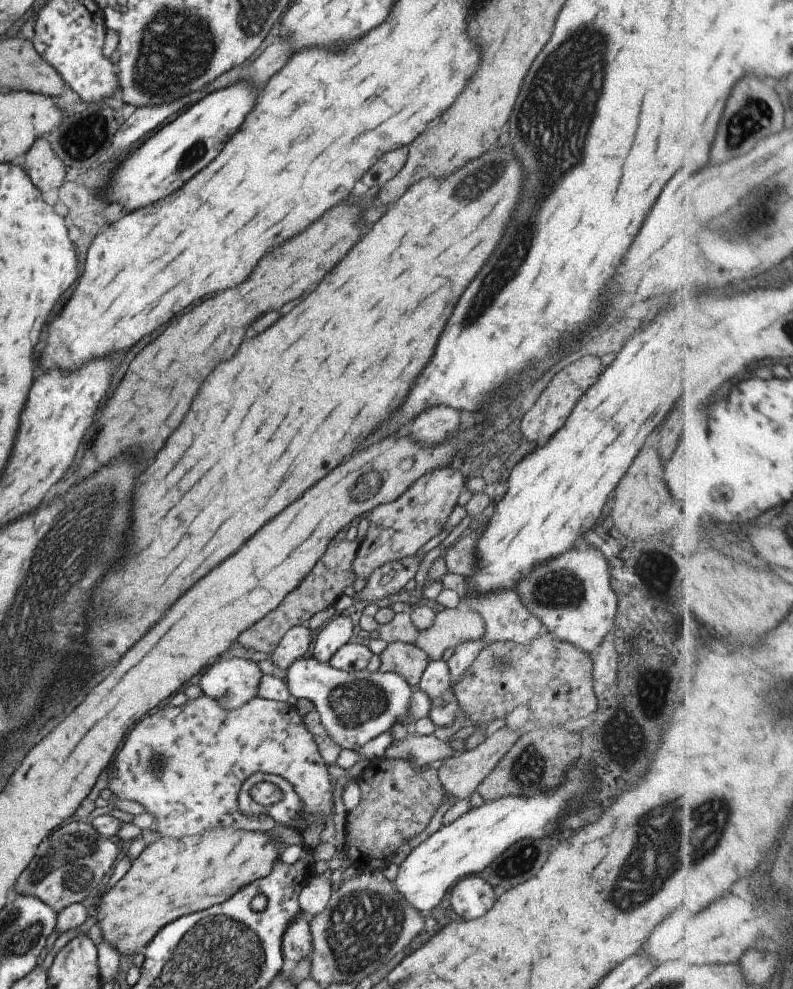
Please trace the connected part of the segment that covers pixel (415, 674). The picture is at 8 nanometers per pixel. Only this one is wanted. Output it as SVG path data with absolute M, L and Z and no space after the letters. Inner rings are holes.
M387 643L379 655L379 670L399 674L413 688L420 682L422 673L430 662L429 656L412 643Z

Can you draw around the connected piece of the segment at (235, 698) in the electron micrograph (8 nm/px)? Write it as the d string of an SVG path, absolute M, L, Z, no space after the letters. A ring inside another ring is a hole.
M233 657L210 664L200 678L200 687L224 710L243 707L258 694L264 674L258 663L244 658Z

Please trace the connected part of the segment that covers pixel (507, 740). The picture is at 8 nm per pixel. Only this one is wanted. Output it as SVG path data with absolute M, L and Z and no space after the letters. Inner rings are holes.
M506 726L502 727L492 736L486 737L484 742L478 746L470 750L465 749L460 754L447 758L444 764L437 769L443 789L447 790L445 797L452 795L458 800L470 797L477 790L480 782L486 778L487 774L490 774L490 771L500 762L500 759L510 750L510 747L514 746L521 733L507 729Z

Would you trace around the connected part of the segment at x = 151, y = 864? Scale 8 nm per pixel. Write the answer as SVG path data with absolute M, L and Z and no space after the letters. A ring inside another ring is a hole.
M233 828L212 829L199 835L161 837L149 844L139 857L133 860L128 872L114 887L90 903L90 909L94 911L102 930L103 939L120 955L135 956L135 953L147 946L153 936L167 924L181 916L220 904L251 882L268 876L282 854L282 849L278 850L275 846L276 842L278 838L270 838L261 832Z

